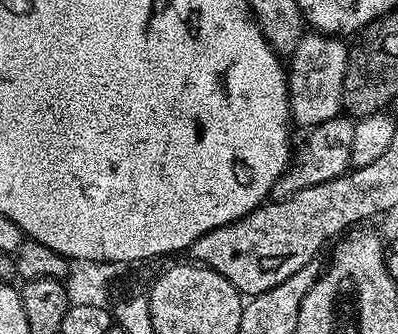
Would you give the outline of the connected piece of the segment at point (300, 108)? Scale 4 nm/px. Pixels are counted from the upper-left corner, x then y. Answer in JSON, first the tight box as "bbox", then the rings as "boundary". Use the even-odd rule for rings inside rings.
{"bbox":[287,30,348,130],"boundary":[[[314,30],[308,31],[301,38],[297,50],[293,50],[287,68],[287,107],[298,127],[300,124],[303,130],[316,128],[321,122],[329,122],[329,118],[344,111],[343,79],[348,51],[348,45],[340,37],[324,36]]]}

